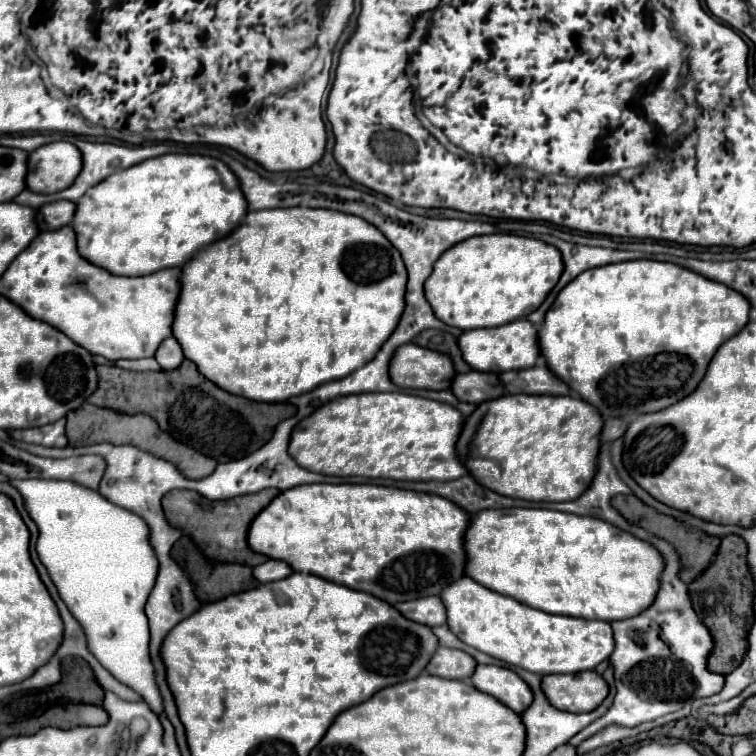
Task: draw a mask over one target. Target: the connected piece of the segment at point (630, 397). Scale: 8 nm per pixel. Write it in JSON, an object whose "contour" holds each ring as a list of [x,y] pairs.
{"contour":[[[631,260],[631,262],[619,262],[619,264],[609,264],[609,266],[585,270],[573,282],[569,282],[559,292],[559,302],[555,298],[555,302],[547,310],[545,320],[543,320],[543,328],[537,332],[537,342],[539,342],[541,356],[547,364],[547,368],[559,380],[563,380],[581,400],[585,400],[593,408],[597,408],[603,418],[617,416],[617,418],[633,420],[637,414],[663,410],[663,408],[679,402],[681,398],[689,396],[697,388],[701,378],[705,376],[705,370],[707,370],[713,354],[717,352],[717,348],[723,342],[727,342],[731,336],[735,336],[747,324],[749,310],[751,310],[751,306],[749,306],[749,302],[745,302],[745,298],[741,298],[741,294],[733,294],[733,290],[729,290],[727,286],[721,286],[717,282],[709,282],[709,278],[705,280],[699,274],[693,274],[691,270],[681,270],[681,266],[677,266],[677,264],[655,262],[655,260]]]}

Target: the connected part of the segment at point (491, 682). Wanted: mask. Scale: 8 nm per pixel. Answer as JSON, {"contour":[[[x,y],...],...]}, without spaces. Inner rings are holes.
{"contour":[[[479,664],[473,670],[469,680],[479,692],[497,698],[501,704],[505,704],[517,714],[525,710],[529,702],[533,702],[533,694],[529,686],[525,686],[525,682],[521,682],[521,678],[509,668],[493,666],[493,664],[491,666]]]}

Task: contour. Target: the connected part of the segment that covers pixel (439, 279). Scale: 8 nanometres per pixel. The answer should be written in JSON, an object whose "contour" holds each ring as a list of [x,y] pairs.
{"contour":[[[515,234],[473,236],[445,250],[425,280],[425,298],[435,316],[461,330],[493,328],[535,312],[561,276],[561,254],[553,246]]]}

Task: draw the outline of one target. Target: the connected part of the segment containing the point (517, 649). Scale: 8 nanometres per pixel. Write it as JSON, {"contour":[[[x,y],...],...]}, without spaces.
{"contour":[[[467,576],[441,590],[439,598],[447,612],[447,626],[459,640],[479,652],[539,676],[593,670],[613,652],[613,630],[609,622],[545,614],[509,596],[487,590]]]}

